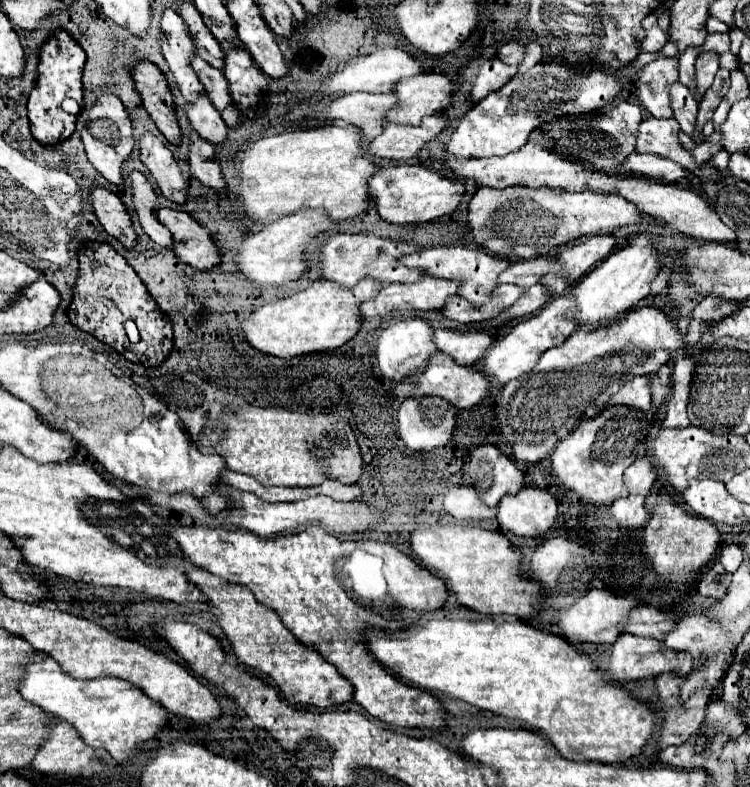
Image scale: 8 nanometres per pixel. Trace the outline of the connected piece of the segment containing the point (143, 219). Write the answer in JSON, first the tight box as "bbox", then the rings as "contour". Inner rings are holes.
{"bbox":[131,172,173,248],"contour":[[[131,172],[131,184],[133,184],[135,210],[137,210],[137,216],[139,216],[139,222],[141,222],[143,230],[145,230],[145,234],[153,242],[171,248],[173,246],[173,236],[159,222],[159,218],[155,214],[157,208],[159,208],[159,202],[157,202],[157,194],[155,194],[151,182],[141,172]]]}

